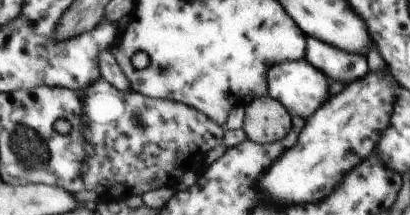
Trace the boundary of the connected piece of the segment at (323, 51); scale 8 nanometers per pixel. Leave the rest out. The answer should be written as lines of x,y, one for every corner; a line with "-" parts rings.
312,36
306,37
305,59
314,68
320,68
328,78
350,84
368,74
368,62
362,54
352,54
336,46
328,46

